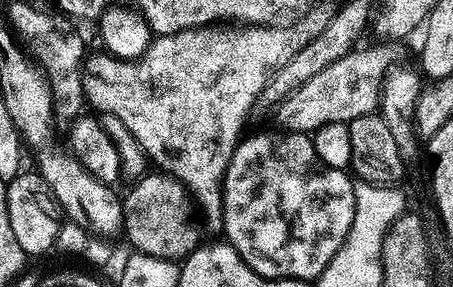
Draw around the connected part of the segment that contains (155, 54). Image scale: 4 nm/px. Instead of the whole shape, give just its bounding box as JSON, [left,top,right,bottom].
[82,25,313,232]

